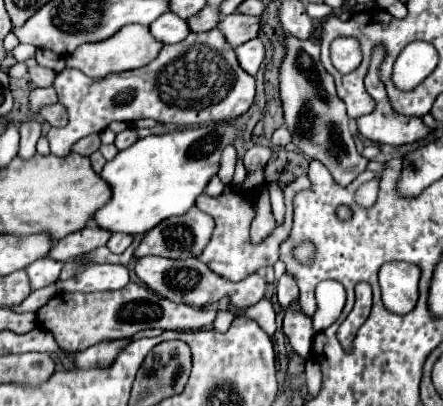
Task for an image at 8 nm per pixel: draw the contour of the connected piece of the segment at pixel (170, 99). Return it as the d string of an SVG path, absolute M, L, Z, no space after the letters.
M218 29L190 33L176 45L164 45L158 57L146 65L146 71L132 71L130 77L126 73L112 73L104 79L90 79L82 71L66 67L56 75L52 87L70 117L66 127L50 129L46 135L50 151L58 157L66 157L78 139L102 133L112 121L134 123L150 117L170 129L200 127L212 121L234 121L254 101L254 77L240 69L234 49L226 45Z

